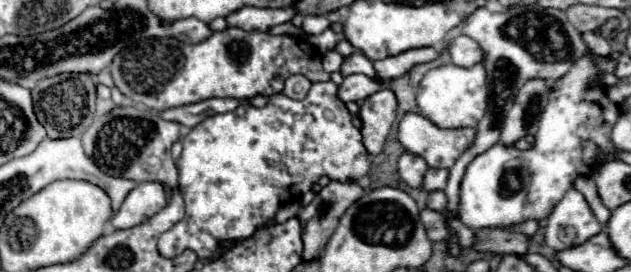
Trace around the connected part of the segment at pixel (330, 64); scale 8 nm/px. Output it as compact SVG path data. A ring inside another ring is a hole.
M326 51L324 53L324 57L322 57L322 63L324 63L324 69L328 71L328 73L334 73L334 71L338 71L340 69L340 65L342 65L342 55L340 53L336 53L336 51Z

